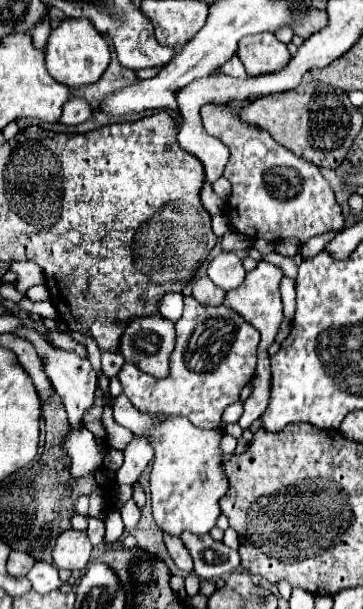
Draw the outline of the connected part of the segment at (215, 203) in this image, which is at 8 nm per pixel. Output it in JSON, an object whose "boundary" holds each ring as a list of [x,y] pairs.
{"boundary":[[[205,182],[205,186],[201,188],[201,202],[203,202],[203,206],[207,208],[209,214],[217,214],[217,212],[223,210],[223,200],[213,192],[209,182]]]}

